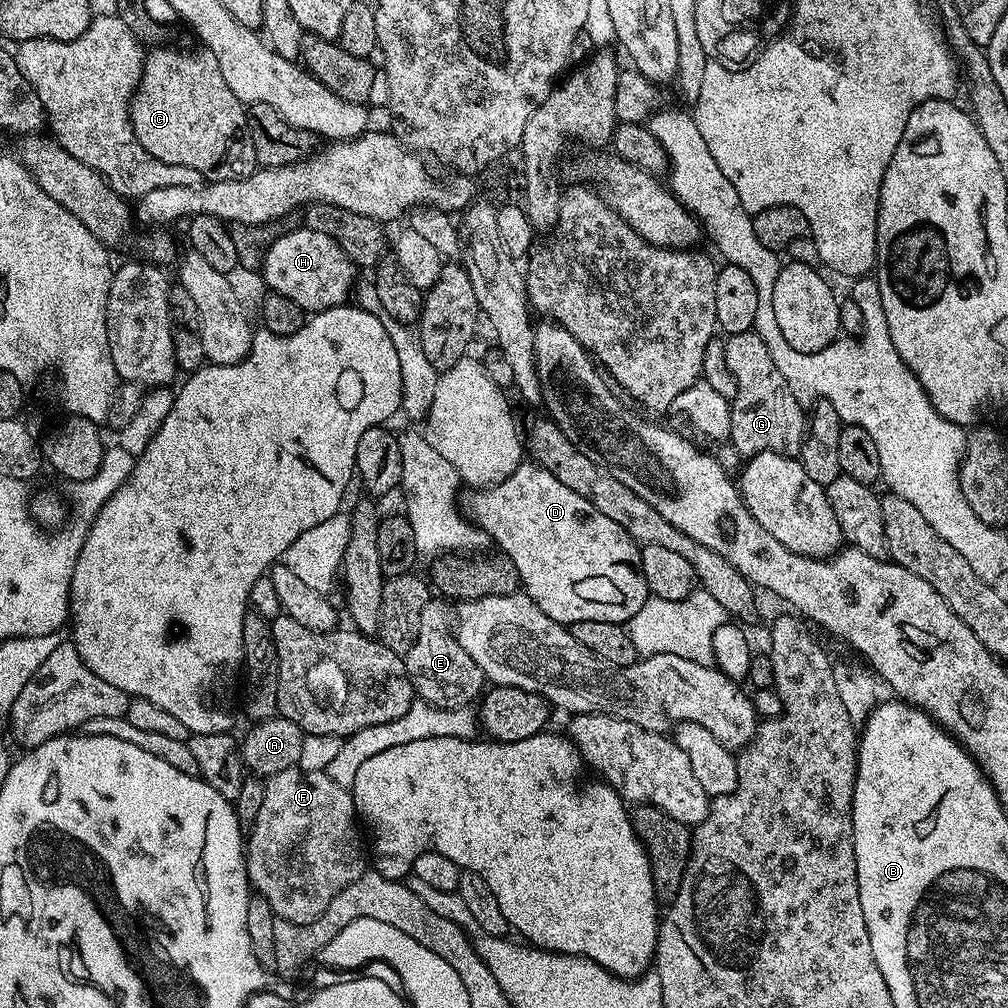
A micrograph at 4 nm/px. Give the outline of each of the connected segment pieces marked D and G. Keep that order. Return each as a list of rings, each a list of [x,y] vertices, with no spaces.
[[[521,462],[518,470],[514,470],[514,474],[510,474],[510,478],[506,478],[506,482],[494,484],[487,490],[473,491],[472,494],[473,496],[468,500],[468,508],[466,504],[467,515],[481,530],[488,533],[491,543],[497,544],[500,547],[497,549],[503,555],[508,556],[510,562],[514,562],[514,566],[518,566],[520,583],[528,597],[546,615],[554,618],[560,624],[571,626],[574,622],[614,622],[615,624],[627,625],[628,620],[634,618],[634,614],[638,614],[638,610],[642,610],[642,606],[650,598],[646,578],[642,574],[642,566],[640,565],[641,545],[637,544],[636,539],[630,534],[626,534],[626,530],[622,530],[622,526],[618,526],[618,522],[606,518],[606,514],[602,514],[602,510],[590,506],[590,502],[586,502],[586,498],[582,498],[582,494],[574,494],[574,490],[570,490],[570,486],[564,486],[554,474],[550,474],[550,470],[541,468],[535,462]]]
[[[755,330],[734,334],[724,340],[726,366],[736,379],[736,396],[730,401],[728,413],[728,440],[744,458],[759,452],[782,452],[785,456],[796,456],[804,443],[806,412],[796,401],[786,378],[782,378],[766,342]]]

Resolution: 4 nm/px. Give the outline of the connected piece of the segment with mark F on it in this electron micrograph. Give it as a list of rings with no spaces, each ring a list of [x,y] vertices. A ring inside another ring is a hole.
[[[297,766],[269,776],[258,818],[254,818],[246,836],[248,883],[255,895],[269,903],[277,920],[291,924],[314,922],[314,918],[318,918],[322,910],[326,910],[326,906],[330,906],[330,902],[334,902],[334,898],[346,890],[346,886],[362,878],[366,871],[366,844],[360,841],[359,831],[361,829],[358,827],[356,804],[352,801],[351,791],[338,786],[338,782],[334,782],[327,771],[304,772]]]

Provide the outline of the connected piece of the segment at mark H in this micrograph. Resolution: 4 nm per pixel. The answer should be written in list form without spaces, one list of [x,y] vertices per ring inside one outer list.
[[[299,227],[293,232],[285,231],[277,236],[268,247],[262,269],[264,280],[268,283],[267,291],[290,298],[290,302],[294,302],[308,314],[347,305],[357,283],[356,265],[344,253],[342,246],[338,246],[338,242],[330,238],[330,234],[318,234],[318,230]]]

